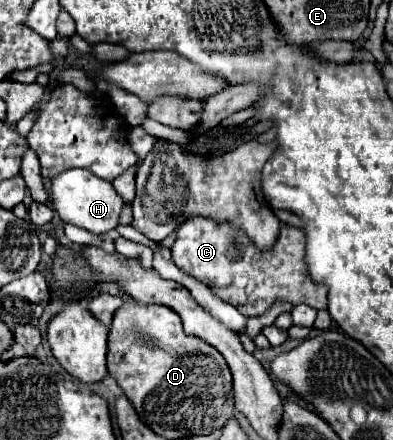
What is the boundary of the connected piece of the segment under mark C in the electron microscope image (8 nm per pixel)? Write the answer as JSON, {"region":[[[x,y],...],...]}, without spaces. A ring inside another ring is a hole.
{"region":[[[191,217],[179,227],[171,253],[179,269],[209,285],[215,295],[237,307],[245,317],[263,315],[275,301],[327,309],[327,287],[313,283],[307,273],[305,233],[299,227],[281,223],[273,249],[263,253],[241,229],[219,225],[219,221],[211,221],[211,217]]]}

